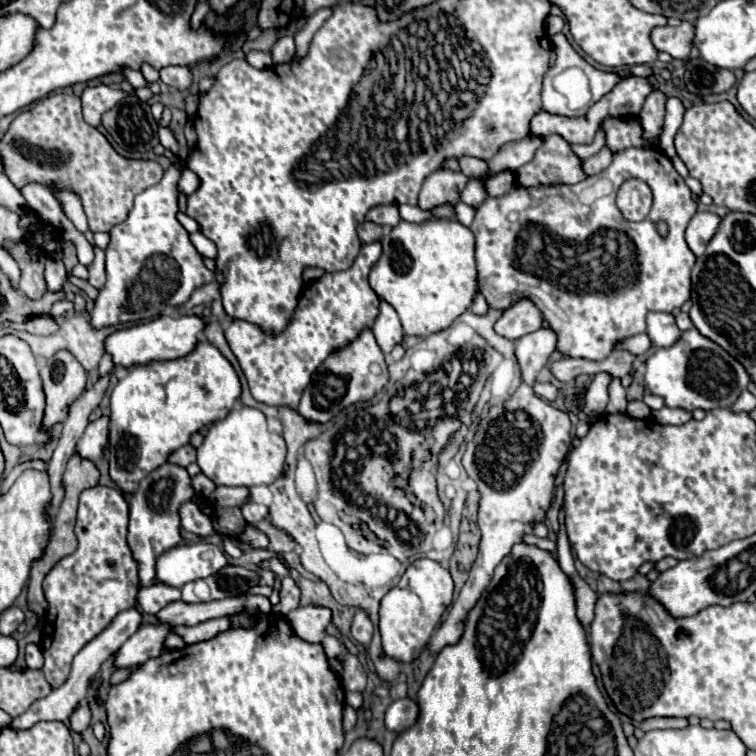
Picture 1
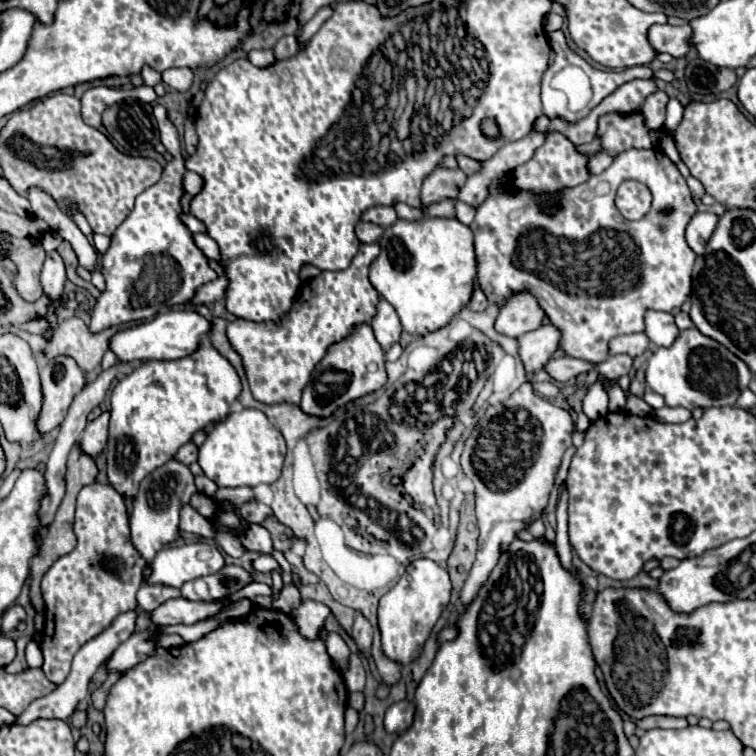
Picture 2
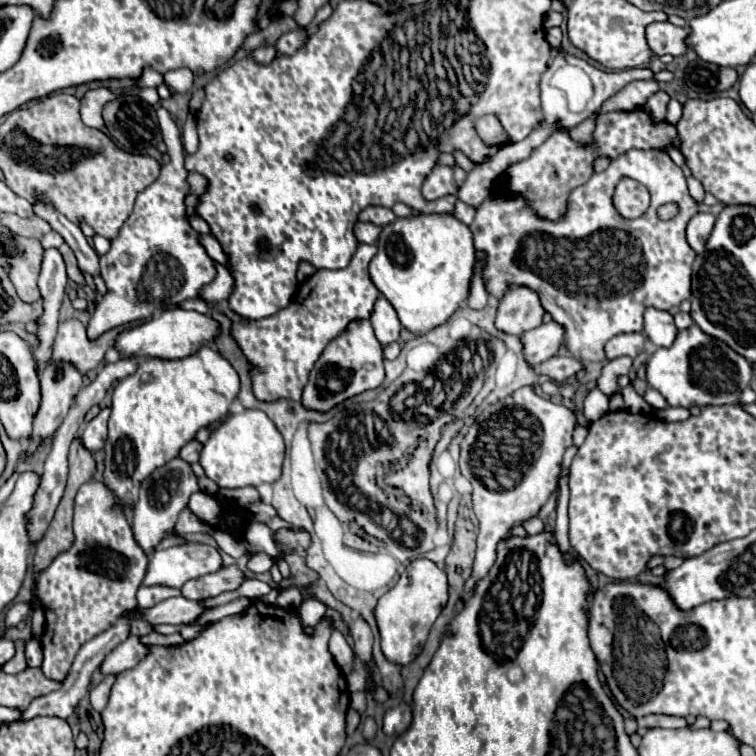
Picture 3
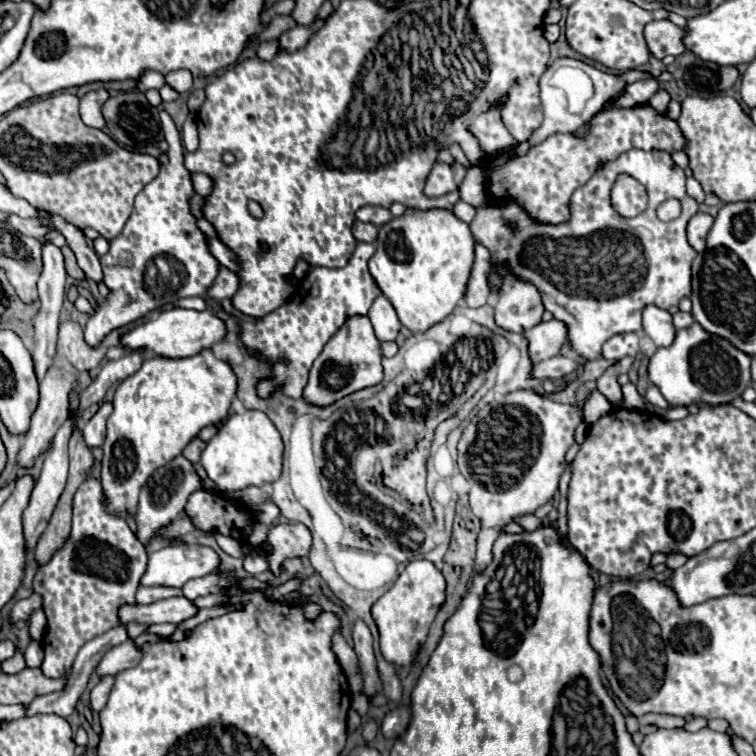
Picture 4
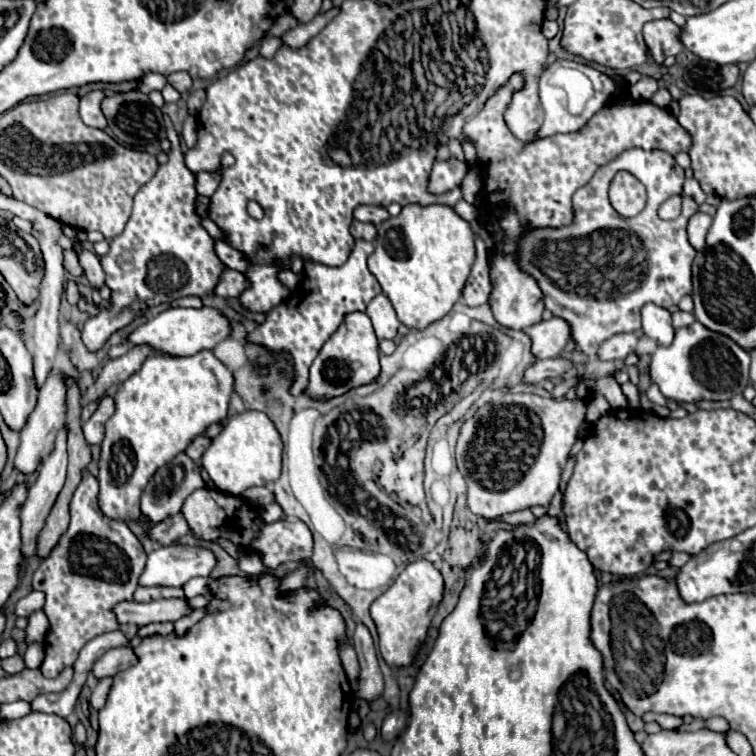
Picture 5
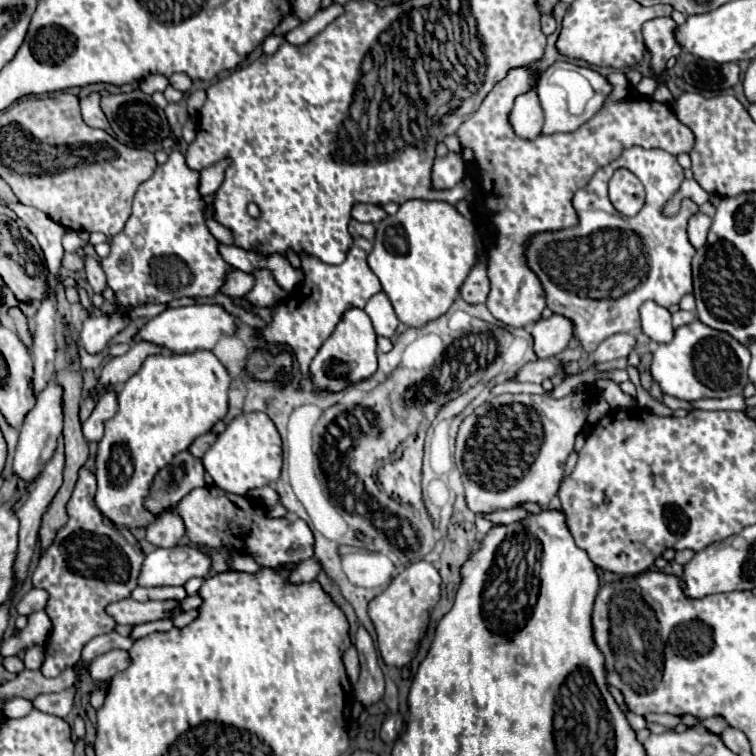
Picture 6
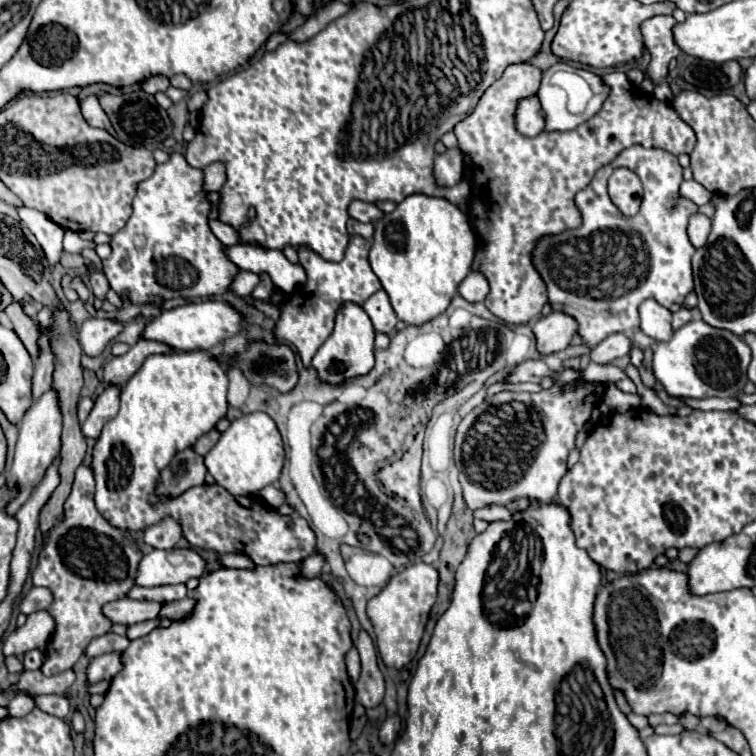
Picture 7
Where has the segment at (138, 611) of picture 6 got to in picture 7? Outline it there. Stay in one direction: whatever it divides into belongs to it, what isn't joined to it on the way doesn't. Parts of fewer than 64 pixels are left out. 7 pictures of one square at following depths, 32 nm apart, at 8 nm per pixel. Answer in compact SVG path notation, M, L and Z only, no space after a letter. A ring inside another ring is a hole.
M122 598L116 602L108 602L102 612L114 622L114 624L124 624L132 626L144 620L156 620L160 614L160 608L164 604L160 602L138 602L132 598Z

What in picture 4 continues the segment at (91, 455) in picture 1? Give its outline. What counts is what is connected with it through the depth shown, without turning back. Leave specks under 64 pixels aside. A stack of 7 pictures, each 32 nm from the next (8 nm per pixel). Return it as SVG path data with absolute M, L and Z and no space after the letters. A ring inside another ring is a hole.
M104 402L104 404L100 404L100 410L94 414L94 418L82 426L82 436L84 436L84 442L88 444L88 448L100 448L104 444L106 420L108 420L110 412L112 412L112 404Z

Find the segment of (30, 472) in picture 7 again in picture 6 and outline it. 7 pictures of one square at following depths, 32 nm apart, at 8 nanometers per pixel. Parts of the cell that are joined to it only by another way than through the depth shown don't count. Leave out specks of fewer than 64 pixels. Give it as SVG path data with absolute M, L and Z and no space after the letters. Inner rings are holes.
M52 378L52 384L48 384L48 388L44 388L44 392L40 392L36 406L28 412L22 428L20 428L20 440L18 440L18 448L16 448L16 456L14 456L14 472L18 476L22 476L24 480L32 480L40 474L40 470L44 468L44 464L48 462L48 458L54 454L56 450L56 438L62 432L62 422L64 422L64 402L62 402L62 388L60 384L56 384L56 378Z

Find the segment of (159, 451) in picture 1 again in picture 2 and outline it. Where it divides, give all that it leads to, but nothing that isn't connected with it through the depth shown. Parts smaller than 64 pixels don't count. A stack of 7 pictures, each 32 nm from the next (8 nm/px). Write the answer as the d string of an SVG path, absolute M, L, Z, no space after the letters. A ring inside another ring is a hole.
M208 342L200 344L196 352L180 360L150 360L136 362L134 370L120 378L112 390L112 408L110 408L110 436L108 436L108 480L124 498L134 498L138 484L152 470L166 464L180 446L190 442L192 434L206 428L208 424L220 422L228 416L232 402L240 394L240 378L232 364Z

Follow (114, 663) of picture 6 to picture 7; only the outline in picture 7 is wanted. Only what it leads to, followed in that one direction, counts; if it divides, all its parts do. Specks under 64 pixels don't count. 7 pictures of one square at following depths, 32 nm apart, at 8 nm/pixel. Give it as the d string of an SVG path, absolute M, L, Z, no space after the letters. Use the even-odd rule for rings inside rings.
M108 652L98 658L92 658L90 666L86 670L88 682L96 684L100 680L112 680L112 676L116 676L116 672L120 672L120 668L124 668L124 662L120 660L120 656L122 656L122 652Z

